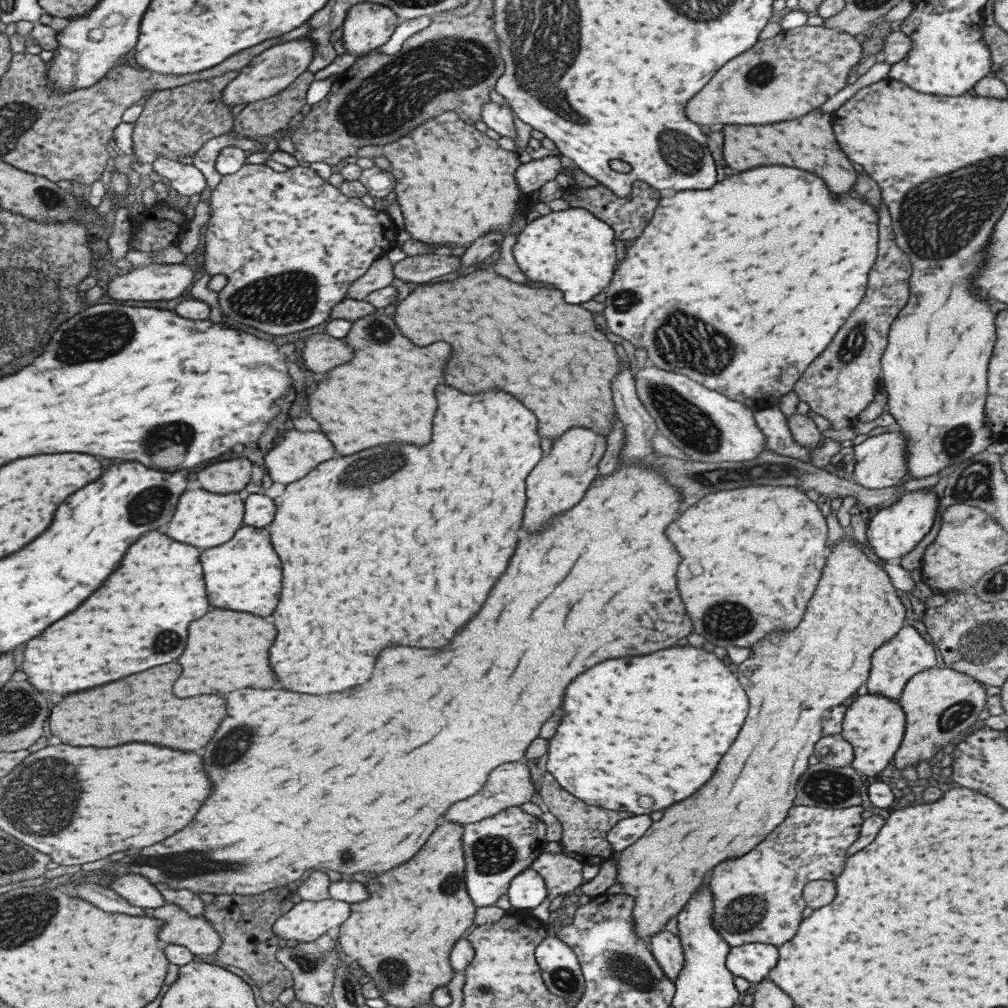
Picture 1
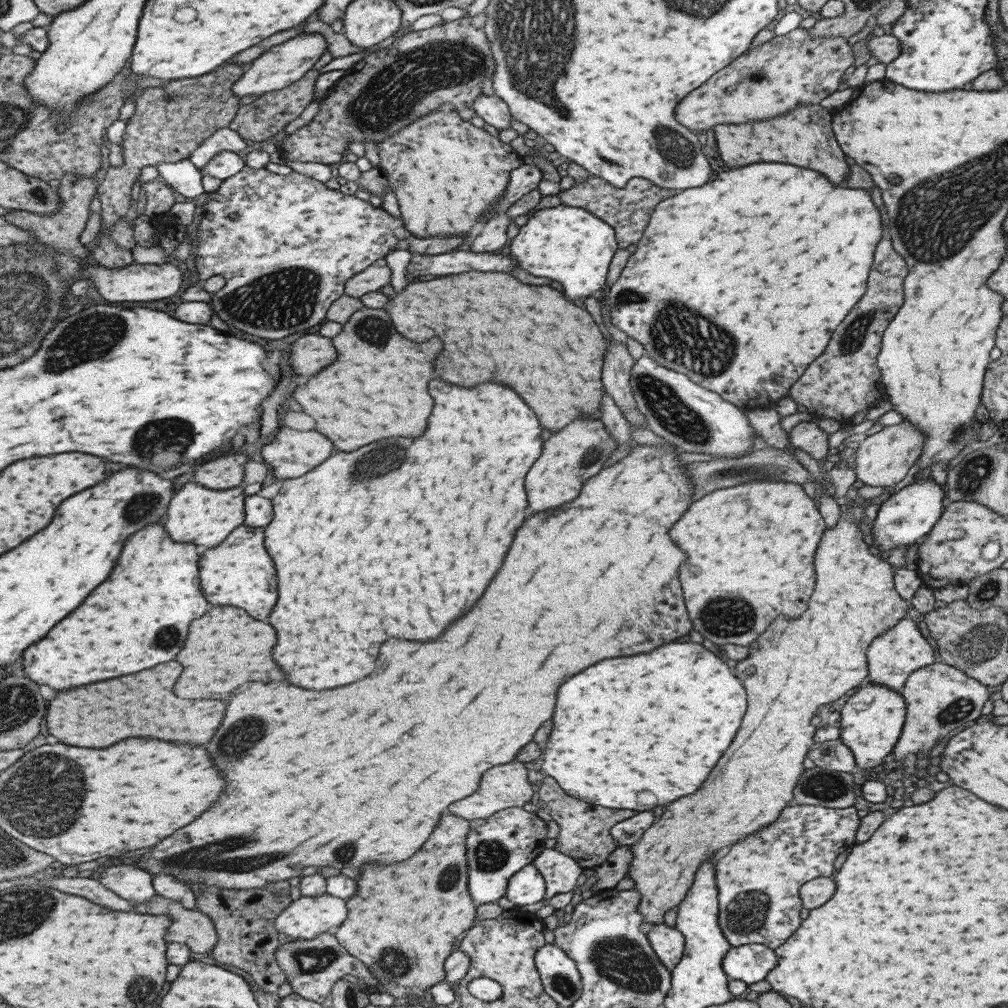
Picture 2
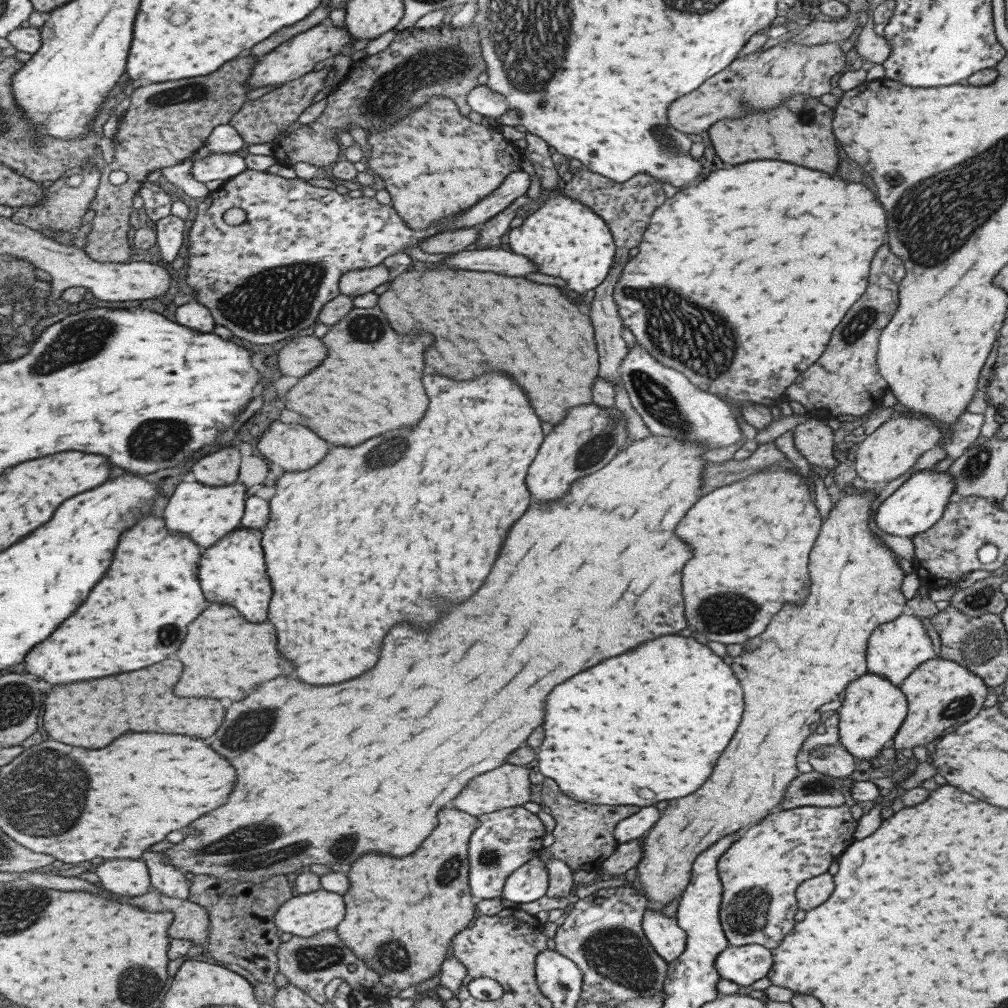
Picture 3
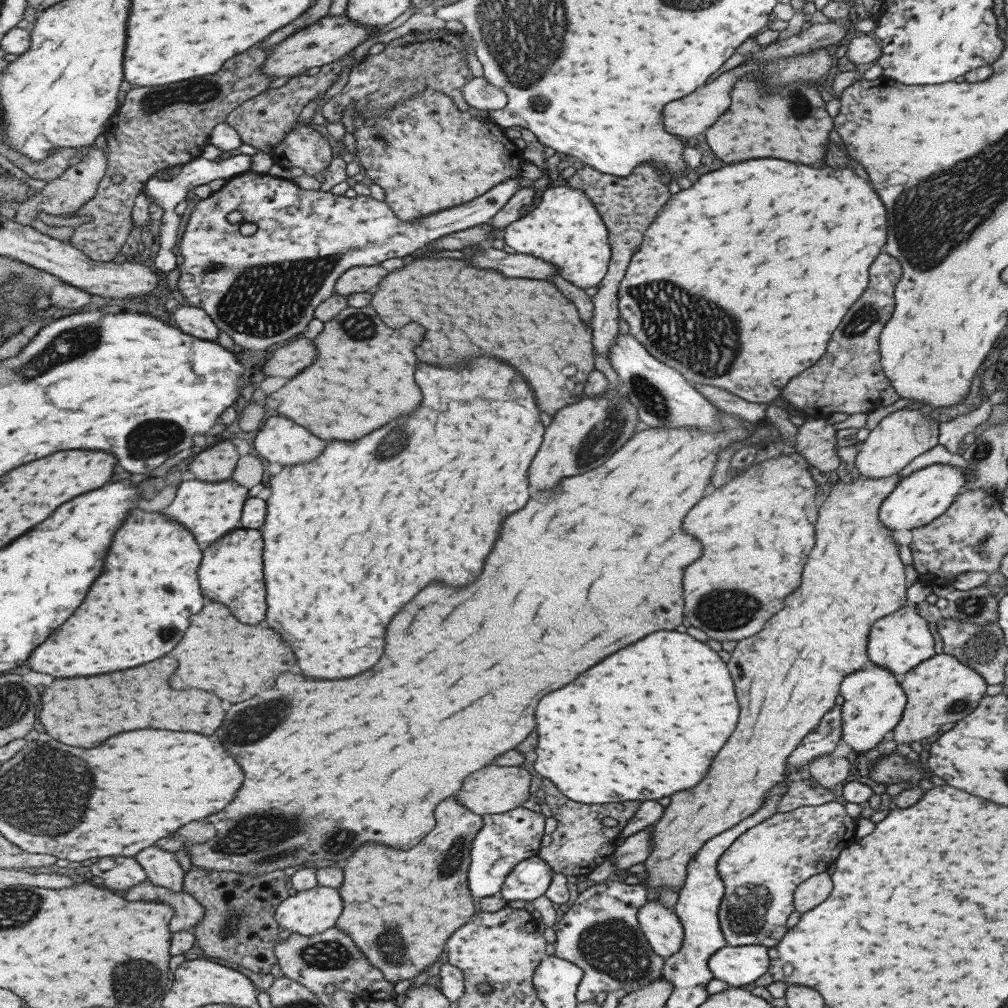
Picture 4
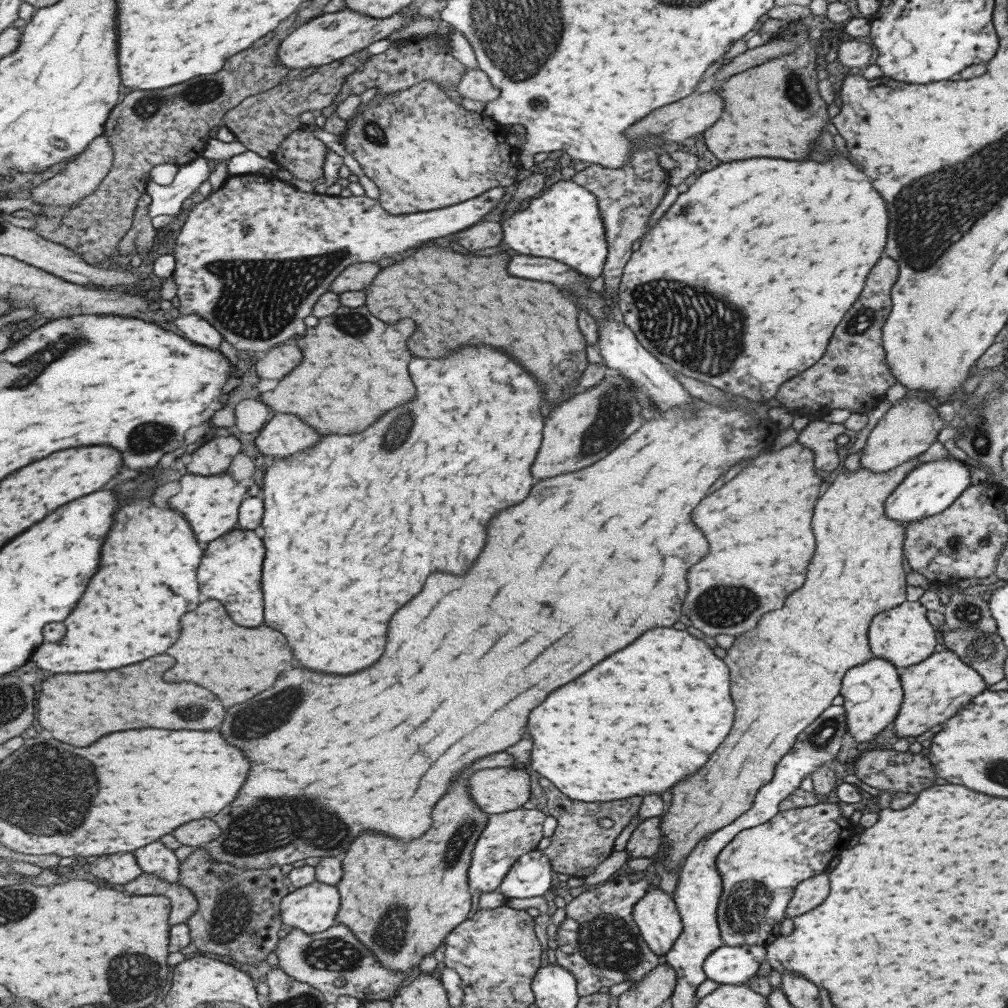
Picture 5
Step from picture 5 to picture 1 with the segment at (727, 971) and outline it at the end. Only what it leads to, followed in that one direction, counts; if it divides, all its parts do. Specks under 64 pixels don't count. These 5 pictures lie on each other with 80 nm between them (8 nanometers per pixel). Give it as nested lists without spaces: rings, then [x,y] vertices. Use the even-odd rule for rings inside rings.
[[[749,943],[737,947],[731,947],[726,954],[725,967],[733,977],[741,977],[749,983],[759,983],[763,981],[771,968],[775,967],[778,959],[778,950],[772,944]]]

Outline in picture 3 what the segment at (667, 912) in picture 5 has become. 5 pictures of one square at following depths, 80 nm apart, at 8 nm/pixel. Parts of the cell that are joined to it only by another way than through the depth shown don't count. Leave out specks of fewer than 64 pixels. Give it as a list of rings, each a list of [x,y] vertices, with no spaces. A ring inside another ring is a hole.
[[[645,909],[641,928],[652,949],[666,963],[674,961],[683,952],[686,934],[676,923],[676,917],[665,916],[662,911]]]

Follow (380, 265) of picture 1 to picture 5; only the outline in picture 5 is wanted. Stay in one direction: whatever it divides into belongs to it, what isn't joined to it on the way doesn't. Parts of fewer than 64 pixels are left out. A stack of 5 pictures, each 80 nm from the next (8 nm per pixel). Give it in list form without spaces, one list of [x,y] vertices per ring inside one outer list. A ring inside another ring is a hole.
[[[371,262],[350,264],[335,276],[329,290],[337,294],[345,291],[363,290],[371,284],[377,270],[379,270],[379,266],[371,264]]]

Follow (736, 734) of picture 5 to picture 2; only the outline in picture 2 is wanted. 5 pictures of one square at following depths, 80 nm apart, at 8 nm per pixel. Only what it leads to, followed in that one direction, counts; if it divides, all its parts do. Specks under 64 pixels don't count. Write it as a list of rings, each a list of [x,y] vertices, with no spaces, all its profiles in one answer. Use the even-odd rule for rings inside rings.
[[[851,501],[847,510],[839,514],[837,524],[823,532],[813,558],[815,592],[807,600],[807,610],[795,620],[777,616],[759,638],[747,645],[747,656],[735,661],[735,676],[741,680],[747,692],[747,716],[743,716],[741,726],[721,760],[715,764],[697,792],[667,804],[667,810],[639,837],[639,844],[630,846],[633,858],[626,874],[633,880],[633,889],[640,896],[637,910],[643,917],[643,928],[653,923],[663,923],[663,913],[683,900],[697,866],[705,858],[731,846],[753,830],[767,826],[775,820],[780,810],[788,806],[787,802],[793,798],[793,787],[805,770],[803,758],[813,744],[817,708],[821,704],[833,707],[845,692],[865,681],[869,643],[879,633],[887,632],[887,628],[899,624],[899,620],[907,616],[907,601],[897,594],[893,584],[894,566],[869,552],[870,542],[857,528],[859,522],[864,521],[863,511],[859,504]]]

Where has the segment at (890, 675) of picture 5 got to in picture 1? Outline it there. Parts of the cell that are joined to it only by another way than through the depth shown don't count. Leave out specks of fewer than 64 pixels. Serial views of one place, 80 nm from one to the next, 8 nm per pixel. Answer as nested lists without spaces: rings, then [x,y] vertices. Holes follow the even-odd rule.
[[[865,693],[846,706],[839,733],[852,746],[851,768],[873,778],[892,762],[904,733],[904,712],[898,700]]]

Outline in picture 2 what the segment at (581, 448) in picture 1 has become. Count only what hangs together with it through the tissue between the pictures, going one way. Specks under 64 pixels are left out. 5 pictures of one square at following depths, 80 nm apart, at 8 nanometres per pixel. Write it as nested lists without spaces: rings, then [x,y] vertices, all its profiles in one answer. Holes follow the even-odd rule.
[[[577,418],[561,428],[557,434],[549,436],[549,440],[543,442],[541,456],[533,462],[525,476],[525,492],[529,502],[527,514],[551,510],[561,506],[563,502],[573,500],[579,494],[581,482],[599,472],[613,448],[615,442],[609,438],[605,426],[599,420],[591,418]]]

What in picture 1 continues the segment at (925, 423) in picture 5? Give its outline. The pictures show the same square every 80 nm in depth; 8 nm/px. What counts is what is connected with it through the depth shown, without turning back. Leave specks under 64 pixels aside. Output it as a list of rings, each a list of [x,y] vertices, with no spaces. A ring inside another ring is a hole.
[[[889,427],[888,431],[869,436],[861,443],[852,445],[845,456],[855,460],[854,465],[847,466],[853,473],[853,482],[860,484],[865,489],[881,489],[892,487],[906,470],[906,440],[899,428]]]

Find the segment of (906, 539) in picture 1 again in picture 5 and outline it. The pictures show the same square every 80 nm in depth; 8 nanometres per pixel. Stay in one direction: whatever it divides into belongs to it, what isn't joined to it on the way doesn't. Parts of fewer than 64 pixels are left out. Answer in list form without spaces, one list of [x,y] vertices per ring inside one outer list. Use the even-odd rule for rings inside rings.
[[[952,453],[951,459],[924,462],[911,469],[905,478],[889,494],[883,504],[883,514],[889,520],[895,520],[905,526],[927,516],[939,515],[945,511],[955,498],[958,498],[969,487],[969,470],[963,462],[963,457]]]

